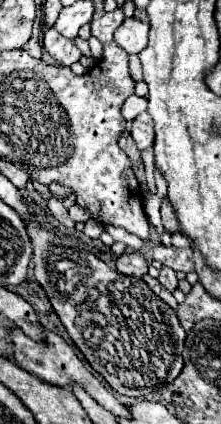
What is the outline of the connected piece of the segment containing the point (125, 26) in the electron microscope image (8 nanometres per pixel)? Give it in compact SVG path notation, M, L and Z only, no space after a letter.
M124 19L124 23L114 33L114 39L126 53L140 53L148 41L148 23Z

